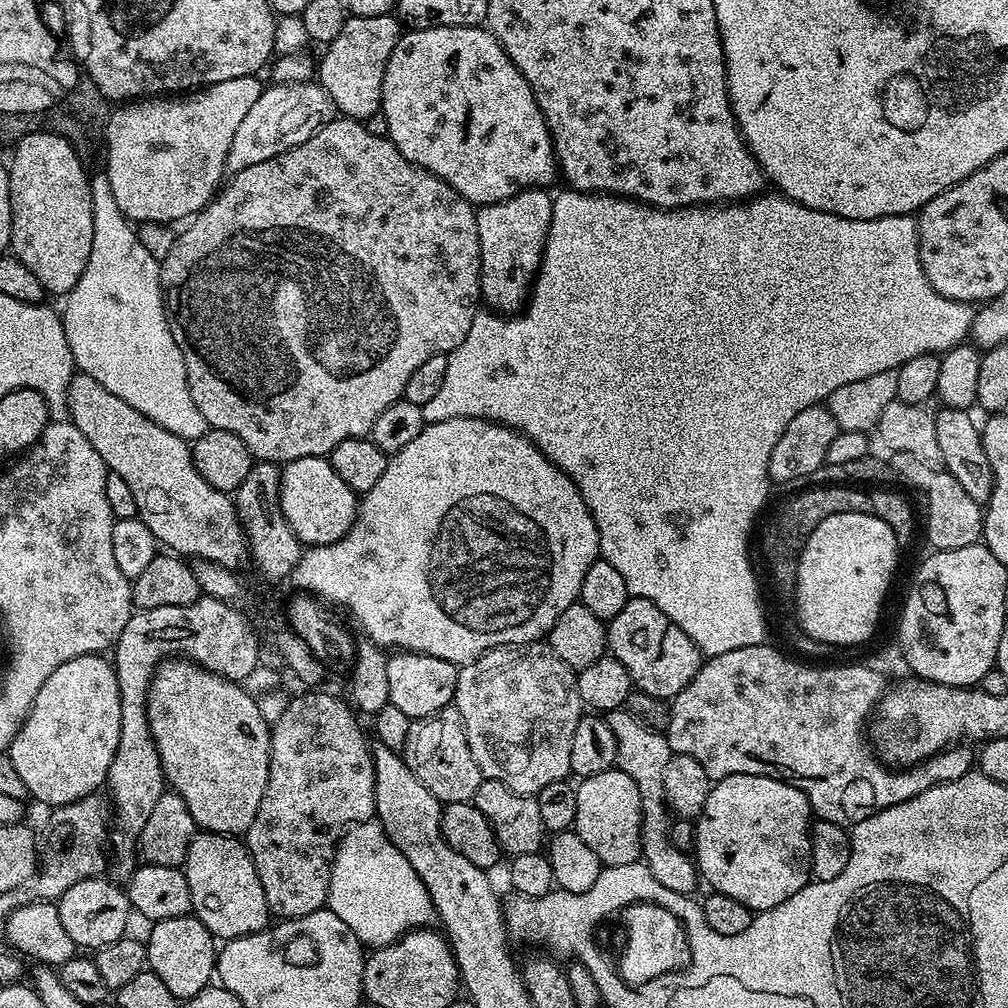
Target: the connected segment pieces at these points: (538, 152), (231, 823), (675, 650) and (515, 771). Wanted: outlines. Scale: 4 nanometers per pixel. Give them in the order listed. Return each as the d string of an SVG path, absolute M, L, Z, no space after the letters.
M442 26L417 32L405 31L386 62L386 70L382 78L380 111L386 118L387 137L394 142L394 146L398 146L402 158L406 158L412 164L417 164L422 170L426 170L438 178L442 178L455 192L469 200L474 206L497 204L514 194L524 192L527 188L544 188L552 179L557 179L556 151L552 149L552 135L546 126L542 110L538 106L526 78L522 78L518 66L514 66L514 62L510 62L506 50L492 37L487 27Z
M169 658L156 667L144 705L167 787L186 802L186 810L190 818L194 818L197 829L221 832L233 838L247 833L254 814L258 814L262 794L266 794L270 770L272 733L269 722L259 710L257 697L245 691L237 681L206 670L190 659Z
M631 597L613 620L607 621L607 651L630 674L633 685L648 696L671 701L698 674L702 663L700 647L646 598Z
M533 642L531 644L502 644L498 648L491 648L489 652L483 652L476 660L472 660L469 664L463 665L458 671L458 682L456 683L456 698L454 707L462 714L462 722L466 730L466 742L470 742L470 754L474 754L474 762L478 762L480 767L480 775L486 780L497 780L506 786L510 786L510 790L514 790L514 794L522 794L523 796L537 796L544 786L550 786L550 782L558 782L559 780L568 780L570 776L570 742L574 742L574 726L578 726L582 715L582 705L580 703L580 695L578 694L578 682L576 681L576 672L566 666L566 662L562 662L562 658L558 658L558 654L554 654L554 650L549 648L547 643Z

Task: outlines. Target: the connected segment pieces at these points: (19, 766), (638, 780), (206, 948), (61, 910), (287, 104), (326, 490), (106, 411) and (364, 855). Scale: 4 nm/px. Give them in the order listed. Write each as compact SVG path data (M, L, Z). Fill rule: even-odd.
M104 654L79 656L70 658L70 662L62 662L62 666L42 682L42 690L38 690L38 698L34 698L30 714L7 754L25 783L27 795L44 804L59 806L72 804L105 787L110 762L114 762L114 750L118 750L119 737L120 687L113 661Z
M625 710L607 713L606 719L614 738L618 742L616 767L621 772L630 774L640 791L642 806L642 824L640 825L640 855L642 862L654 874L657 882L662 882L666 890L674 890L683 896L695 893L698 884L698 869L693 857L687 852L680 852L670 842L668 835L672 829L673 817L670 815L666 786L662 786L662 774L666 771L666 762L674 754L668 745L667 735L663 731L652 731L632 718Z
M194 914L157 920L146 935L148 950L147 967L174 994L177 1001L188 1000L213 983L216 971L217 941L212 932L202 926L202 922Z
M95 876L82 882L74 882L74 886L70 886L70 890L66 890L66 894L55 901L55 906L63 929L66 934L70 934L77 949L95 950L110 946L110 942L118 942L129 931L130 905L127 891L111 879Z
M272 82L261 91L258 102L250 106L246 118L238 125L234 134L234 142L230 142L230 150L226 154L225 173L231 174L246 170L246 166L254 166L258 162L266 162L266 158L274 158L310 138L321 124L329 124L337 115L334 102L316 82L298 84L282 84Z
M311 456L287 461L280 468L280 505L290 530L294 530L301 545L333 544L352 529L356 520L358 493L350 490L350 486L334 474L331 459Z
M83 374L73 375L68 387L68 414L70 423L78 426L78 430L86 434L86 442L98 450L109 472L119 474L129 484L134 494L137 517L150 526L150 534L154 534L163 547L165 544L169 553L181 558L209 560L233 570L239 569L239 564L249 559L248 542L244 539L244 528L236 513L235 499L227 492L214 490L214 486L210 486L210 482L198 474L189 441L179 432L158 426L150 418L138 414L134 406L122 402L122 398L110 394L106 386Z
M375 818L352 825L340 837L332 857L326 907L334 914L338 914L338 918L342 918L346 926L350 926L350 930L358 937L361 944L372 950L385 948L407 932L431 925L431 920L432 923L434 920L432 899L426 886L422 886L422 878L414 874L414 866L410 866L410 862L406 862L406 858L402 858L400 851L388 841L388 835L384 833L384 828Z

